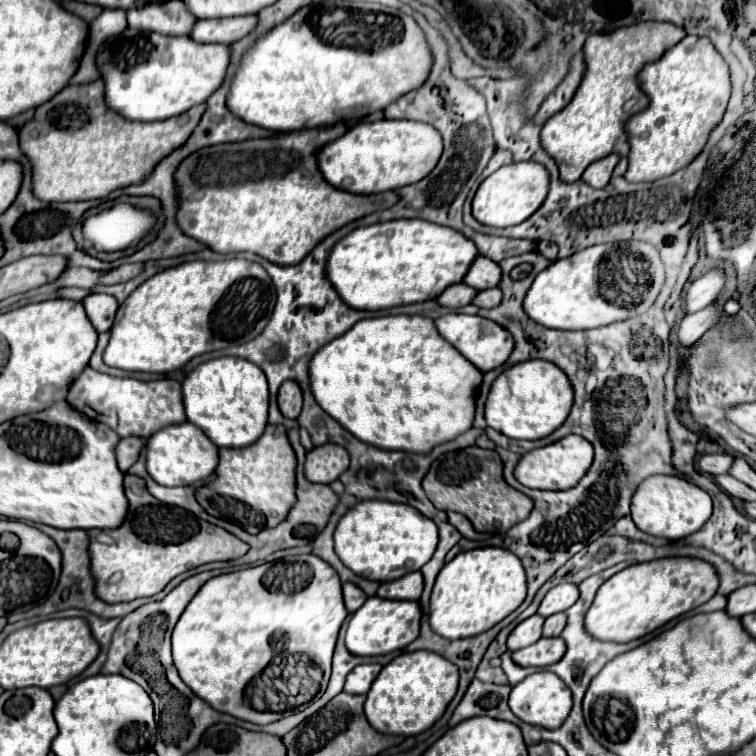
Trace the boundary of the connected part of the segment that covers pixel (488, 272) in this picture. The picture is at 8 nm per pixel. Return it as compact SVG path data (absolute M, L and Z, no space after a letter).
M478 256L474 260L474 264L470 266L464 282L476 290L488 290L488 288L494 288L498 286L500 282L500 276L502 276L502 270L496 262L484 258L484 256Z

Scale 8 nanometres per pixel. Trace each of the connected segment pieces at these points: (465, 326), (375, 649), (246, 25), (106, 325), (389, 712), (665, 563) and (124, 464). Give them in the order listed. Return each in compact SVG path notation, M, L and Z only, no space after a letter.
M446 314L446 316L440 316L436 320L436 328L462 356L466 356L466 360L470 360L482 372L488 372L488 370L494 370L494 368L502 366L508 360L508 356L514 348L512 334L506 328L502 328L496 322L486 320L482 316Z
M372 596L360 610L354 612L346 630L346 648L356 656L380 656L394 650L404 650L420 632L420 606L406 600L384 600Z
M256 14L234 16L234 18L216 18L216 20L198 20L190 38L196 42L220 42L234 44L240 38L248 36L258 24Z
M88 294L82 300L82 304L86 308L90 322L94 324L98 332L108 332L112 328L112 322L118 310L118 302L110 294Z
M416 650L396 656L390 664L382 668L374 680L364 712L368 722L382 734L404 734L414 736L428 730L454 698L458 690L458 668L456 664L444 660L436 652Z
M674 556L632 564L600 586L590 610L586 612L584 624L598 640L630 642L708 602L716 594L718 584L716 568L698 558Z
M128 436L120 440L116 448L116 458L122 472L128 472L128 468L138 460L138 454L144 446L146 446L146 438L140 438L140 436Z

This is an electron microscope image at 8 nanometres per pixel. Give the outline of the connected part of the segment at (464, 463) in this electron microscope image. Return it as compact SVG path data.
M468 446L464 450L440 456L436 462L432 462L422 486L428 500L438 510L454 510L464 514L478 532L508 532L508 528L526 520L534 506L532 498L506 484L500 456L494 450L484 450L478 446Z

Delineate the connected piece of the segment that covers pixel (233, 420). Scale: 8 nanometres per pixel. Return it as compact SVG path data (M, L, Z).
M216 358L192 370L184 384L184 408L188 422L204 430L204 434L220 448L244 448L254 444L268 424L268 382L260 368L244 358Z

